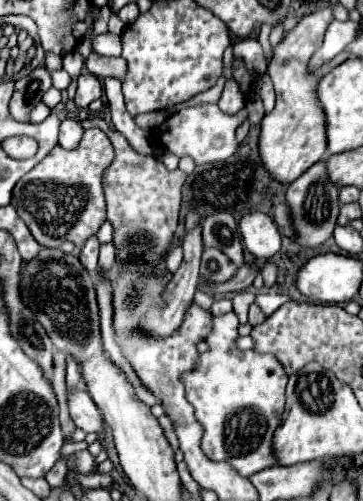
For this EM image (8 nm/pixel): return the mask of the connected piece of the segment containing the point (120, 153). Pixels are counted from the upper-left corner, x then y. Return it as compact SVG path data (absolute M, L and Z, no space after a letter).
M88 118L80 124L84 128L100 128L110 138L116 152L114 162L106 170L104 194L108 206L108 222L114 228L114 246L118 252L118 262L160 264L170 248L170 242L178 226L180 190L186 180L186 174L180 168L170 172L160 158L136 152L128 144L128 140L102 118Z

